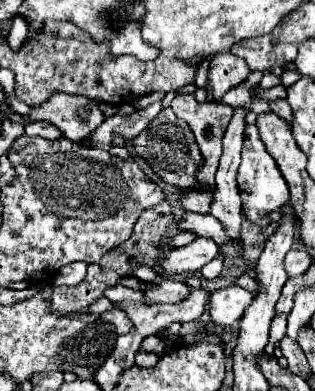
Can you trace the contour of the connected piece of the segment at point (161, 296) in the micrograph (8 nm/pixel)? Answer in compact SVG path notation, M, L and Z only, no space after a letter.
M163 280L161 284L155 286L155 290L145 292L145 304L175 304L187 298L189 286L183 282L173 282L173 280Z

